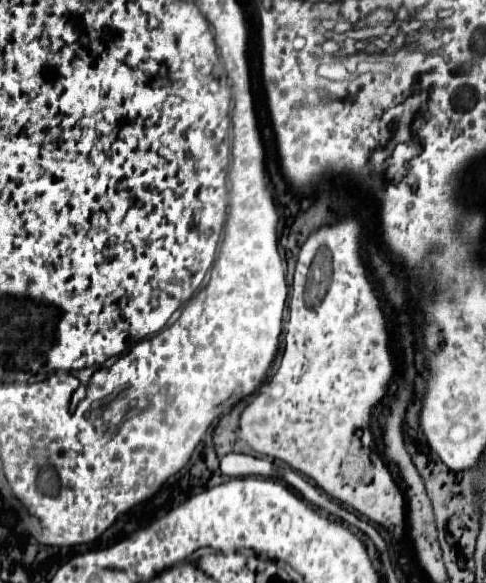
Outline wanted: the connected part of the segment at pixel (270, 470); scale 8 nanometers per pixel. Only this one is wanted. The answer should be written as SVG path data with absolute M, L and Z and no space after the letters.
M226 454L220 460L220 470L226 476L232 478L244 478L244 476L274 476L274 464L266 458L254 458L248 454Z

